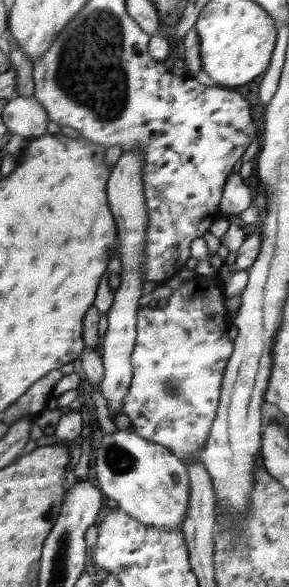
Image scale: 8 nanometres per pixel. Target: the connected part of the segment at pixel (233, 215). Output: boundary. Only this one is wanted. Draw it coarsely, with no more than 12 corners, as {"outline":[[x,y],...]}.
{"outline":[[232,172],[221,218],[236,219],[252,206],[253,191]]}

